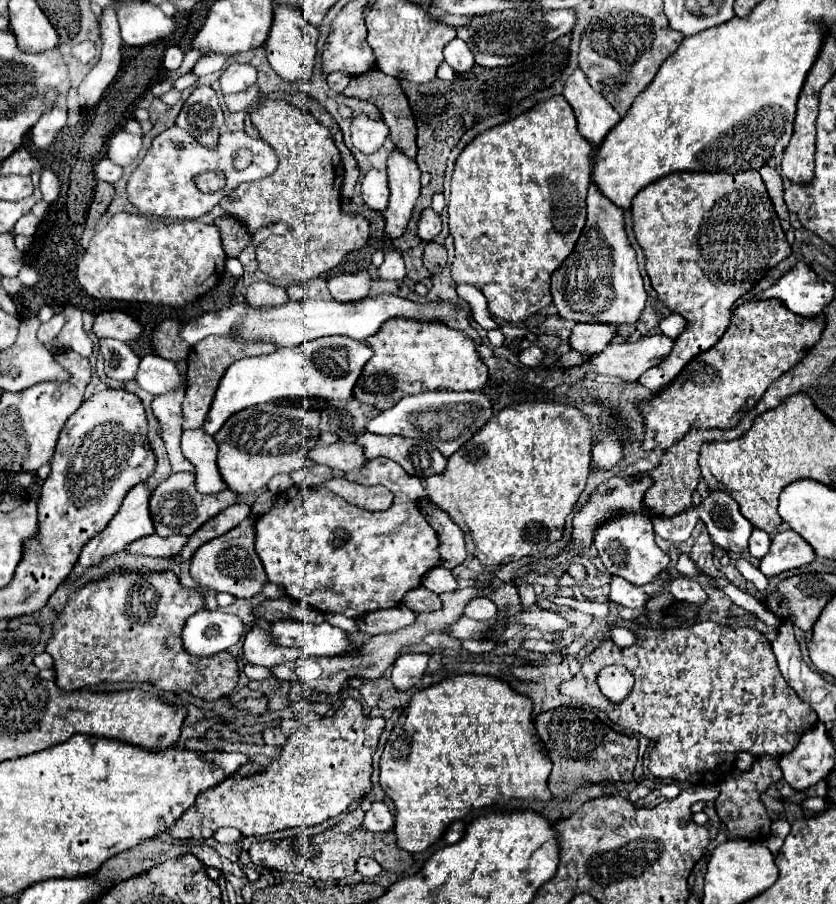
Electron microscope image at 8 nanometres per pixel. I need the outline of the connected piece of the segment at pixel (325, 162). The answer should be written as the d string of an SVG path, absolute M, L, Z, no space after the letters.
M265 100L251 112L251 122L259 130L261 138L271 144L279 156L277 170L257 182L245 182L231 190L219 206L225 214L241 220L249 230L261 228L265 224L283 222L289 226L285 236L269 236L255 248L257 266L271 278L287 278L291 282L307 282L319 274L339 266L343 257L365 246L369 238L369 222L363 216L353 216L341 210L341 184L343 184L343 166L339 160L339 150L333 144L331 132L323 128L313 116L305 114L297 106L291 106L283 100Z

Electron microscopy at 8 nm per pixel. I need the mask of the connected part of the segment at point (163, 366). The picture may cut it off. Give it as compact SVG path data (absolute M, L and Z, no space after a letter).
M149 354L141 358L141 366L137 372L139 386L153 396L161 396L167 392L177 392L183 388L183 376L175 362L165 360L157 354Z

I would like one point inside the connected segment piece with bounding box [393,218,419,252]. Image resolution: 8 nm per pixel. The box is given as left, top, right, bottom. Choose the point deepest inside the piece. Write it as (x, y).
(410, 239)

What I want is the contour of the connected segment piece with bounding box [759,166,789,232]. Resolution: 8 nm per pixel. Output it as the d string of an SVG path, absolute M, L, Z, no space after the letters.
M763 166L759 170L759 174L761 174L763 182L765 182L769 198L773 202L773 206L775 206L775 212L777 212L779 220L781 220L781 226L787 232L789 230L789 212L787 212L787 206L785 206L785 200L783 200L783 178L775 168L769 168L769 166Z

